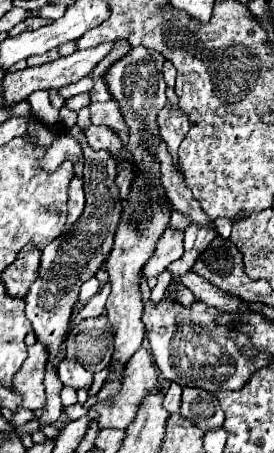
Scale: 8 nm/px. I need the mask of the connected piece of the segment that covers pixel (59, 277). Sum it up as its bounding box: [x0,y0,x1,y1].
[26,124,122,425]

